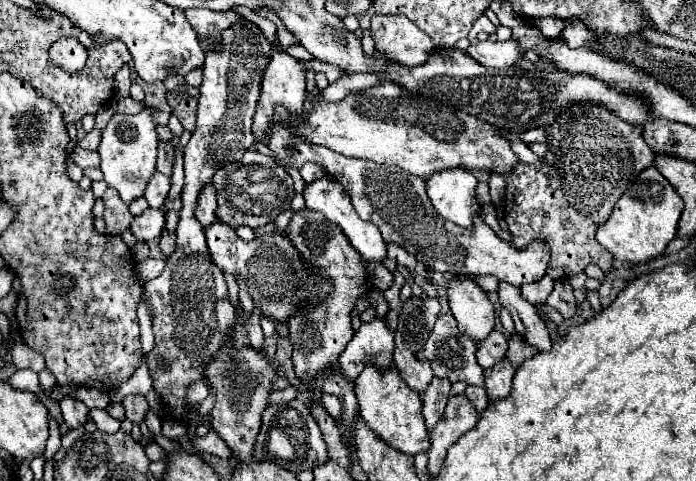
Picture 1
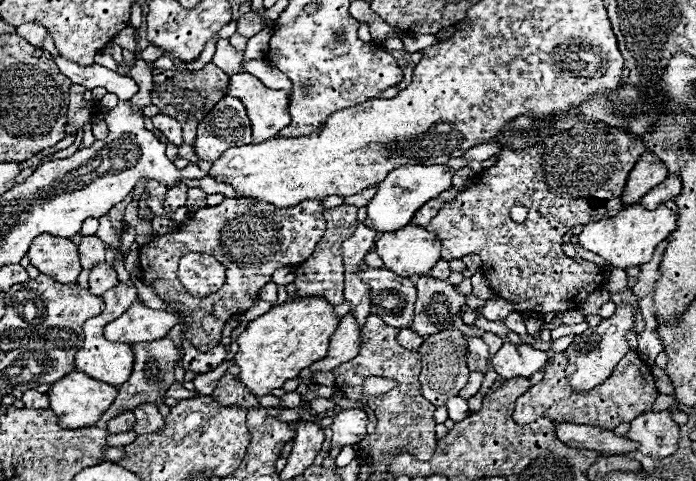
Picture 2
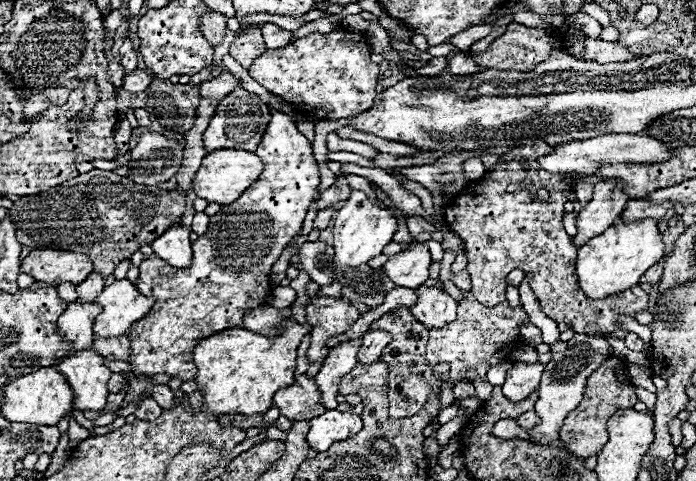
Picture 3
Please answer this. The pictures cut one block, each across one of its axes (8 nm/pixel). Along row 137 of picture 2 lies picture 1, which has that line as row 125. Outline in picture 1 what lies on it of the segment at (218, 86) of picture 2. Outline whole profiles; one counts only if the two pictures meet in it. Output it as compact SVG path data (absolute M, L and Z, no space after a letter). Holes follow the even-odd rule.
M188 82L180 84L176 90L168 92L168 104L172 112L178 116L186 132L194 132L196 128L196 106L198 106L200 90L190 86Z

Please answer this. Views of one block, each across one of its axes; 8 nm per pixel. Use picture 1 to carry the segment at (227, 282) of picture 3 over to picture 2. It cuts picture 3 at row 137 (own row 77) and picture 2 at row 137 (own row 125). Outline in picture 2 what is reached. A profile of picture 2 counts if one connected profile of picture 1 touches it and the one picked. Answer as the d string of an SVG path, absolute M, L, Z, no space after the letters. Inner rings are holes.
M240 72L230 76L228 94L240 98L246 106L256 144L274 138L290 124L288 94L262 86L262 82L258 82L258 78L254 78L252 74Z

